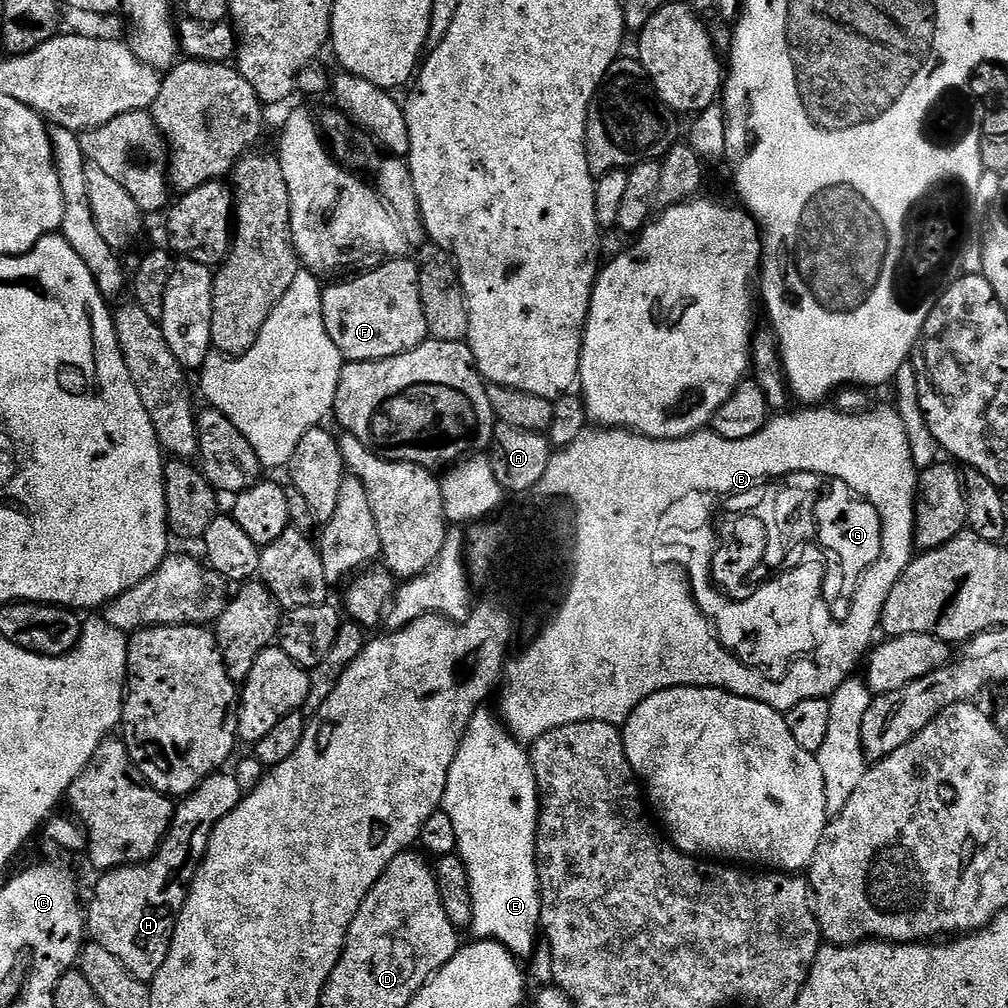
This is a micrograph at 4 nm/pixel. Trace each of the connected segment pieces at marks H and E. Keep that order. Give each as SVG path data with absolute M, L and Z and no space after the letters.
M221 770L203 780L189 796L175 805L172 825L156 855L145 864L116 868L99 877L92 892L92 905L86 908L86 928L95 943L106 946L134 978L150 982L162 970L174 938L182 906L192 887L212 831L240 805L242 793L235 775Z
M481 706L476 709L476 713L473 714L472 720L468 723L468 729L464 731L464 737L462 738L462 742L458 746L458 754L454 758L454 762L450 766L450 770L448 771L448 777L446 778L446 790L444 791L444 803L442 805L442 810L446 814L450 814L450 822L454 822L454 832L456 834L456 852L460 857L460 861L466 866L466 872L468 874L468 888L472 891L472 914L470 917L470 925L472 924L472 928L477 933L475 934L481 940L495 940L496 943L501 944L503 948L508 949L509 952L512 953L513 956L517 958L525 958L524 956L528 956L532 951L536 948L536 932L538 936L538 929L540 928L540 875L538 874L538 870L536 869L536 831L538 830L538 826L540 825L540 791L536 788L536 775L534 774L534 770L532 769L532 757L530 755L529 749L525 747L521 741L517 740L515 736L512 735L508 730L507 724L504 723L503 719L495 711L492 712L488 709L488 706Z

